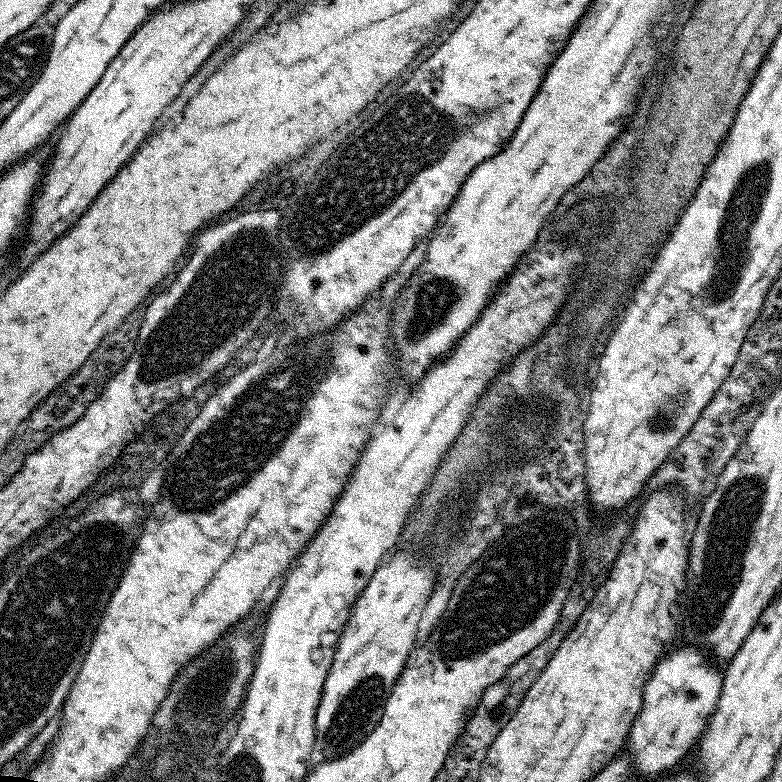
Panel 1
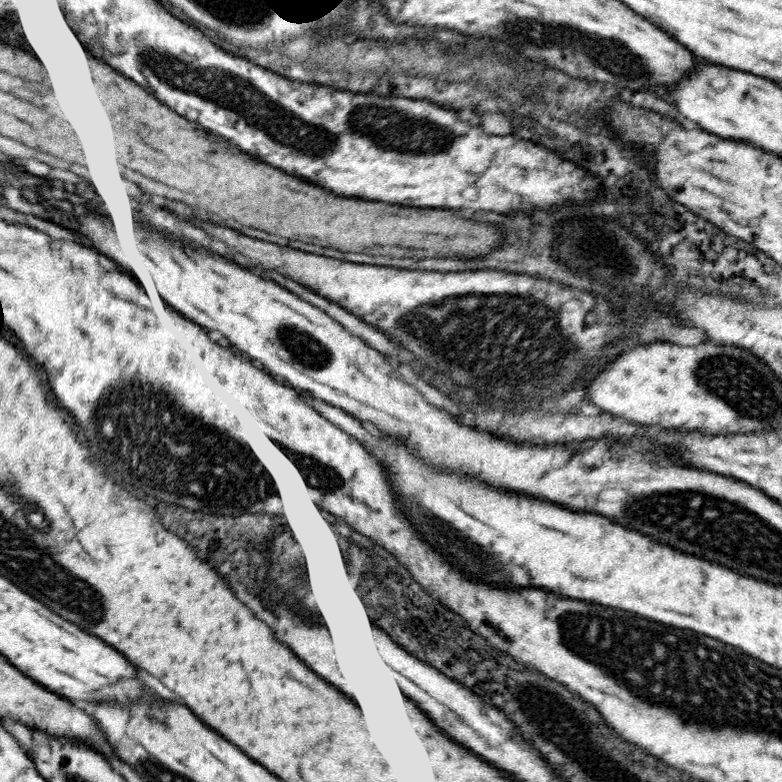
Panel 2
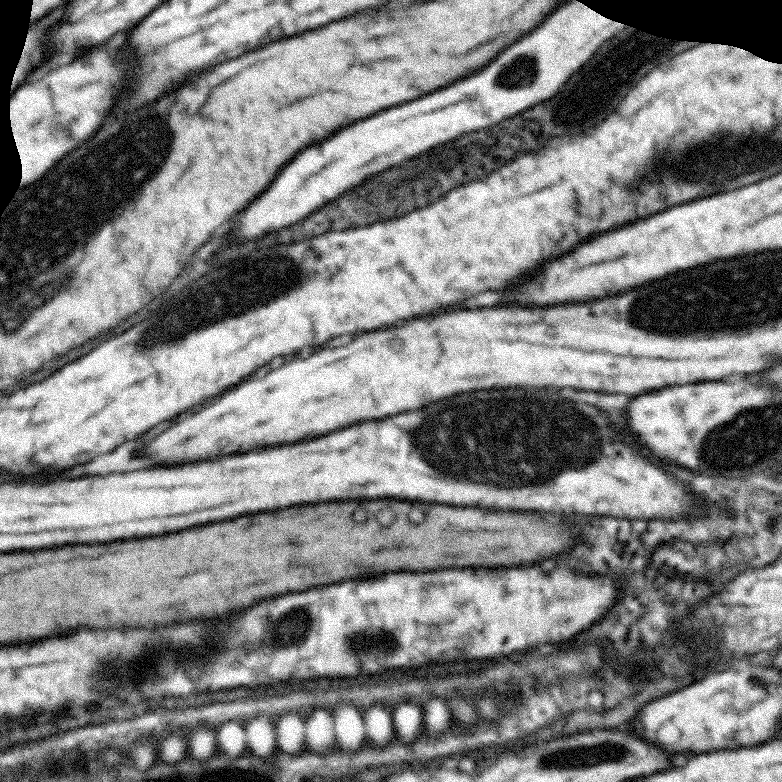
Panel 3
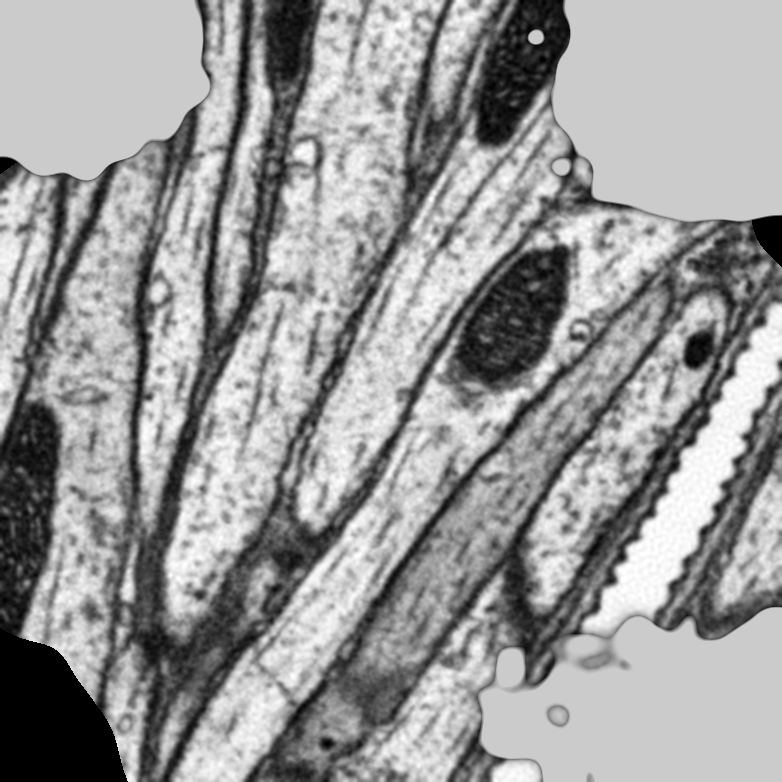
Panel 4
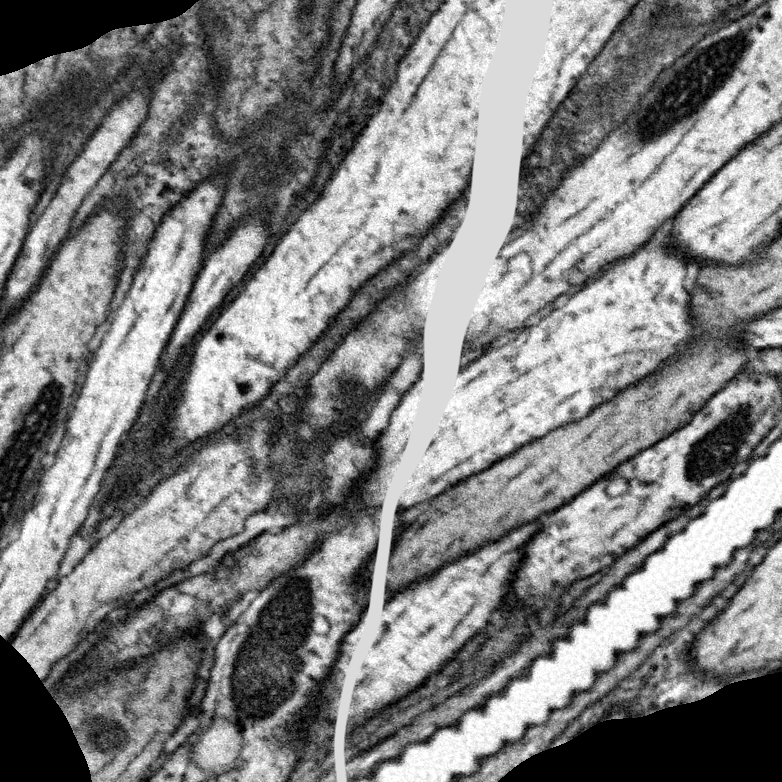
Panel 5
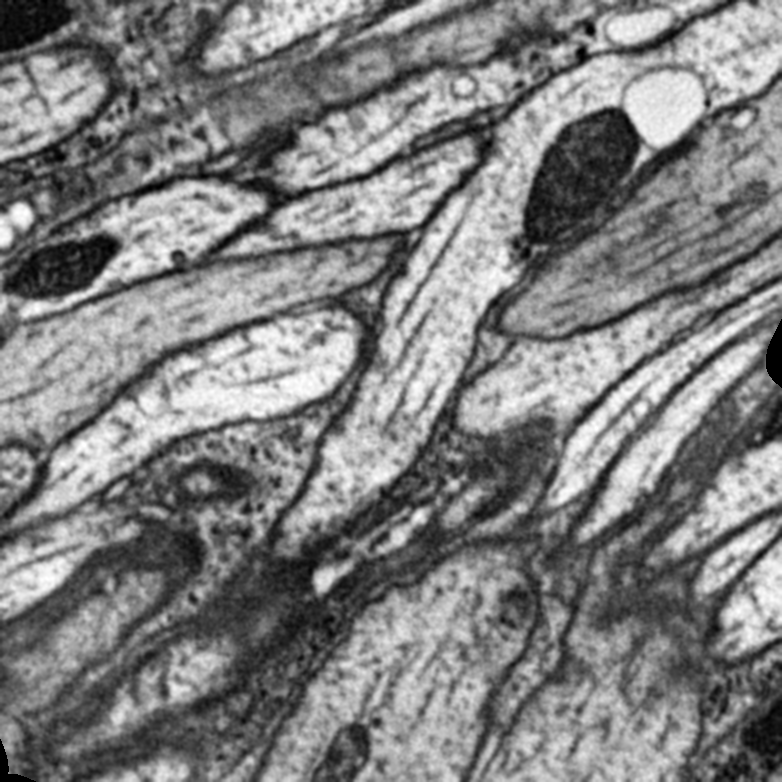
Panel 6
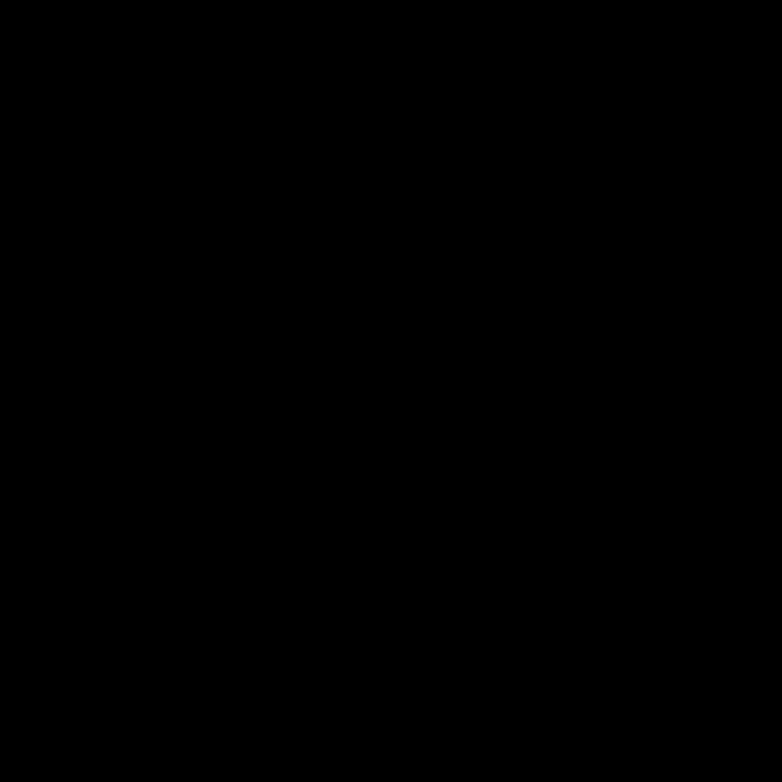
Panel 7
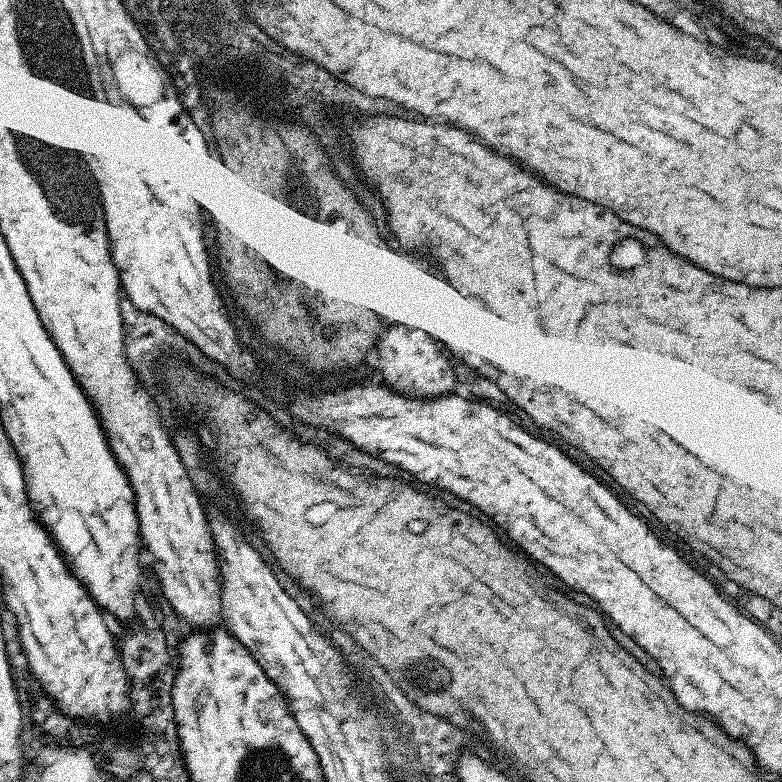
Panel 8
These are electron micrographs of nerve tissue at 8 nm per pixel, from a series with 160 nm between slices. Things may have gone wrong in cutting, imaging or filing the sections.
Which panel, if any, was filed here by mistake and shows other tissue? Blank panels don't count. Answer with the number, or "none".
none

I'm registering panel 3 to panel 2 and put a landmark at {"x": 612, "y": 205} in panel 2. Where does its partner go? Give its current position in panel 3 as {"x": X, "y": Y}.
{"x": 563, "y": 605}

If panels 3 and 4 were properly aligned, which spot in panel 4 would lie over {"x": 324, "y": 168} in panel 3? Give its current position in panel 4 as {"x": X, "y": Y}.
{"x": 184, "y": 292}

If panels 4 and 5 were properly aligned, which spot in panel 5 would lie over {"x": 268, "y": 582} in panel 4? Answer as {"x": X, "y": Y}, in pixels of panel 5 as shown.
{"x": 197, "y": 524}

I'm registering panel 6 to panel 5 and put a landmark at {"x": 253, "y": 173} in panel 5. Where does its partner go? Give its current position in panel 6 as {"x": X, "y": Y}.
{"x": 435, "y": 629}

